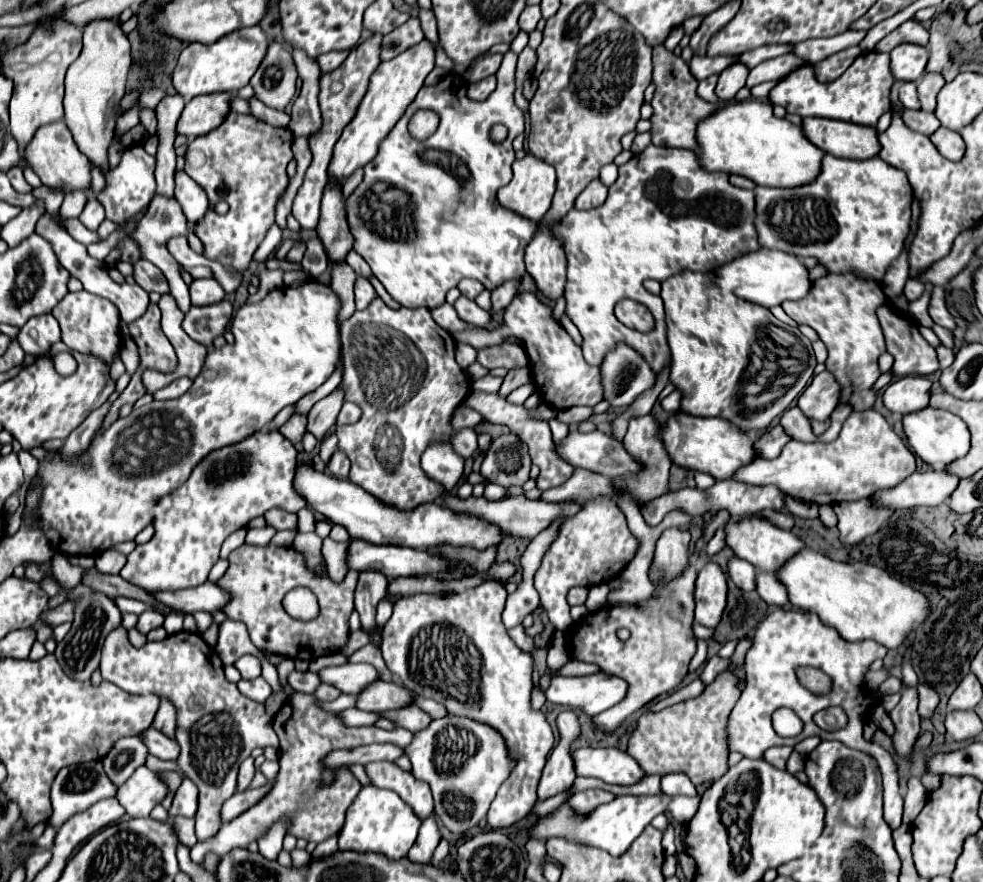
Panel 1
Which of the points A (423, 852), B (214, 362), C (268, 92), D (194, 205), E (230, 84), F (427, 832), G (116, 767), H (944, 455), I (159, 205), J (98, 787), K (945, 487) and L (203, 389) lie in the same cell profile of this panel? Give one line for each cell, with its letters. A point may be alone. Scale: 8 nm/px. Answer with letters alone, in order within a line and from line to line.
A F
B L
C
D
E
G
H
I
J
K

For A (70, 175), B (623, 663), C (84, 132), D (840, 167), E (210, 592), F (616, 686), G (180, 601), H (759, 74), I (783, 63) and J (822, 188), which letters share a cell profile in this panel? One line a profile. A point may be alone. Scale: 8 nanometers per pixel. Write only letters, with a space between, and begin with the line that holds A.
A
B
C
D J
E G
F
H I

